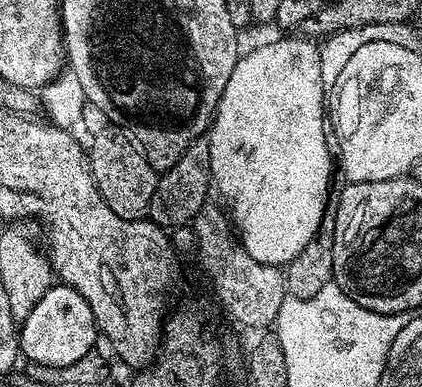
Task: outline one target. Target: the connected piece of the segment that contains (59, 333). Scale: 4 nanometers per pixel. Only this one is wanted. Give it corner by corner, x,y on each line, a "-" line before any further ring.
53,284
41,300
33,307
33,312
25,316
18,327
19,349
28,363
36,362
53,368
65,368
85,356
85,352
96,349
97,327
93,308
72,286

